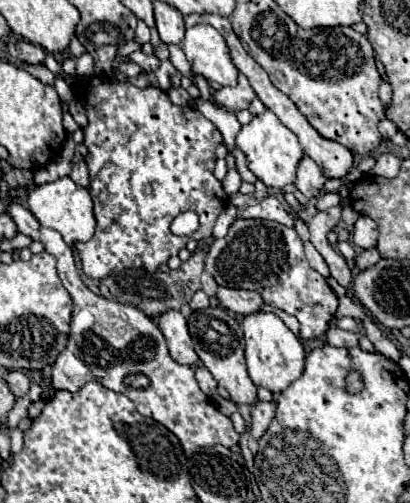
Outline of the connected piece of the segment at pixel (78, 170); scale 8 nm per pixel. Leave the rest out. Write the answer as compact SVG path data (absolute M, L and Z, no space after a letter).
M80 160L80 162L76 162L76 164L72 166L70 178L72 178L72 180L78 184L78 186L84 186L84 188L88 188L88 186L90 186L90 178L88 178L88 166L86 166L86 162L84 162L84 160Z

